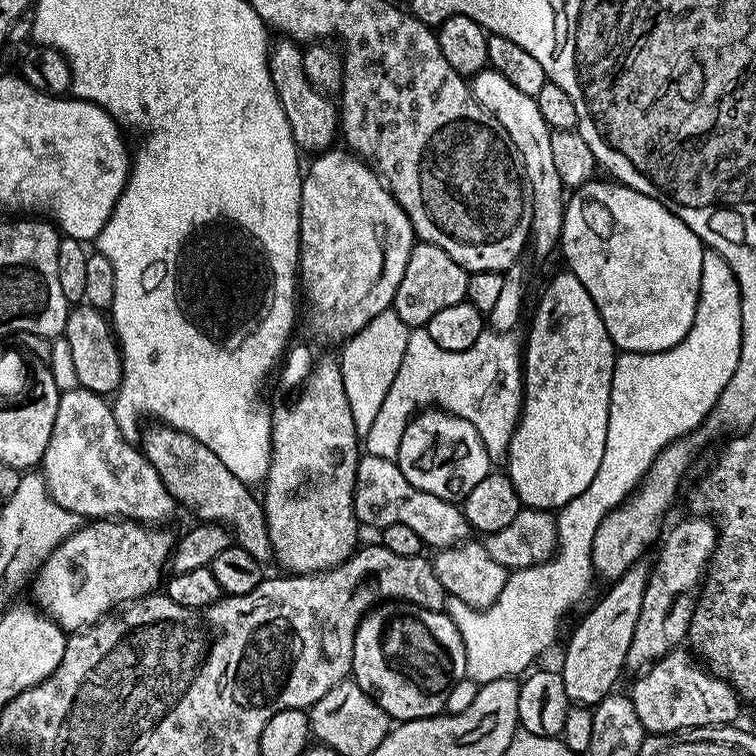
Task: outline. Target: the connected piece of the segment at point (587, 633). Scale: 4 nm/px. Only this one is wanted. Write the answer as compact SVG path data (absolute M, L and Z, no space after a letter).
M641 558L616 580L607 585L604 597L581 618L564 648L564 661L558 665L562 686L573 704L595 706L607 696L613 695L620 675L626 672L630 638L634 638L634 626L638 626L638 614L642 611L642 594L646 594L650 564Z

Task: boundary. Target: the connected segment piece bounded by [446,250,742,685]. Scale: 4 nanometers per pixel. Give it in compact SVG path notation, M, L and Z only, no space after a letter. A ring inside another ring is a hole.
M708 250L705 251L702 258L702 282L700 283L700 301L698 302L698 310L694 314L694 322L690 326L690 330L686 334L686 338L682 338L682 342L678 342L678 346L674 346L670 350L662 350L661 352L620 352L616 358L614 366L614 378L612 379L612 389L610 390L610 410L608 411L608 425L606 426L606 450L602 450L602 463L598 465L598 474L594 474L594 479L590 481L590 486L586 486L586 490L582 490L582 494L578 494L578 498L573 500L559 509L556 516L556 530L558 533L558 543L555 553L551 560L546 560L542 564L537 564L534 568L526 568L517 571L515 575L509 579L504 588L500 592L500 596L495 602L486 609L476 609L469 606L468 603L461 600L449 599L446 604L446 611L458 626L459 633L462 634L463 644L466 646L467 670L465 675L476 684L485 684L486 681L496 681L518 676L518 673L524 671L530 664L534 654L544 651L556 638L556 632L560 623L564 620L564 615L587 594L592 588L592 580L594 581L594 569L592 566L592 547L594 546L594 534L598 530L598 526L602 522L602 518L606 518L606 514L610 514L614 509L623 504L637 488L640 487L640 481L650 470L650 466L654 462L654 458L658 458L658 454L667 444L672 444L675 440L679 440L681 436L689 435L703 425L704 419L710 414L710 410L718 402L718 398L722 394L722 390L726 386L726 382L730 382L730 378L734 378L734 370L738 366L738 358L740 357L740 347L742 346L742 298L740 297L740 287L738 286L738 278L734 274L734 270L730 268L726 262L726 258L722 258L722 254Z

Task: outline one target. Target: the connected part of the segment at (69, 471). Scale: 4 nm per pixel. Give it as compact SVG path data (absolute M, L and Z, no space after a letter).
M82 387L61 392L54 430L42 461L42 475L54 502L77 518L123 518L137 522L164 522L160 520L170 519L178 505L166 490L162 478L158 478L158 470L150 466L143 451L132 443L129 437L122 434L112 412L112 404L105 397Z

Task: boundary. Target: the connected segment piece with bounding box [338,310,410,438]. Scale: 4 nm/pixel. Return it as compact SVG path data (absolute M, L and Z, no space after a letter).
M389 310L378 314L378 318L371 320L362 331L348 337L341 347L345 348L338 352L342 382L350 398L350 414L354 416L356 435L361 438L370 430L374 417L378 415L378 409L386 398L386 390L390 390L390 382L394 382L394 374L398 374L402 354L406 354L409 331L402 318L398 318L396 312Z

